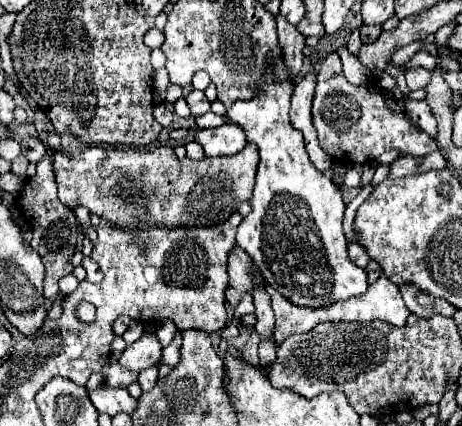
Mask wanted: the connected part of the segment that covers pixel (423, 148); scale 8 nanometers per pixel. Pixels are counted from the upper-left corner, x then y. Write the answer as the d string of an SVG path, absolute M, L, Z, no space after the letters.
M338 52L326 54L320 62L312 120L320 146L338 162L364 164L386 150L398 150L402 156L426 156L438 148L438 144L424 130L416 128L406 114L386 106L386 92L380 90L376 82L352 86L342 74Z

